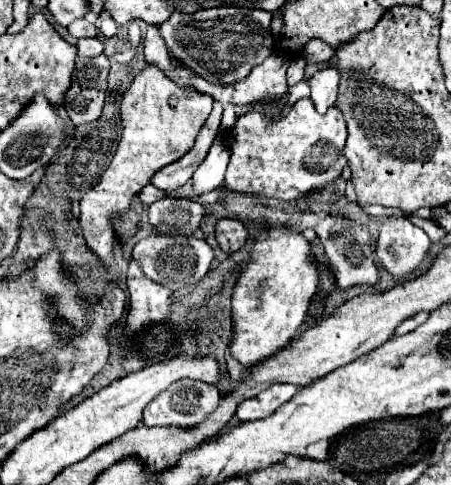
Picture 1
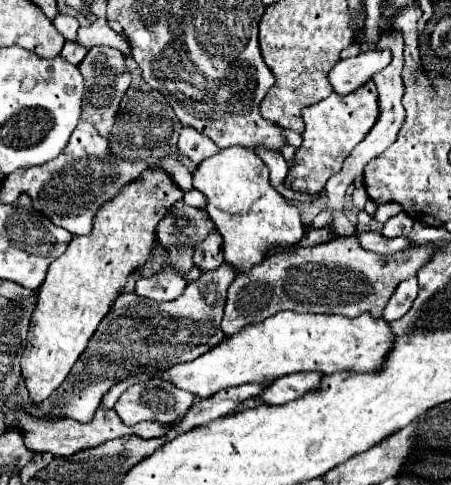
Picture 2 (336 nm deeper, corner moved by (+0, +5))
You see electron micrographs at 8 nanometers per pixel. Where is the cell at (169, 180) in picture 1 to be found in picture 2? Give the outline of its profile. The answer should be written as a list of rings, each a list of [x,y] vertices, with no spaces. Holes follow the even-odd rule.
[[[183,128],[183,130],[181,130],[177,148],[179,148],[181,154],[189,156],[195,164],[199,164],[203,158],[213,156],[213,154],[219,150],[209,138],[197,134],[197,132],[191,130],[191,128]]]

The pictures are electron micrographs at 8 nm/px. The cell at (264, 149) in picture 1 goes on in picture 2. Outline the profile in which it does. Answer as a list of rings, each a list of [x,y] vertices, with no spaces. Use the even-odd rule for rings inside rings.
[[[373,82],[365,84],[353,94],[347,94],[347,98],[333,92],[329,98],[305,108],[303,146],[295,154],[293,168],[289,168],[285,186],[293,188],[295,192],[309,192],[309,194],[321,192],[327,180],[341,170],[341,164],[351,154],[355,144],[367,136],[367,130],[371,130],[377,118],[379,118],[379,104]]]

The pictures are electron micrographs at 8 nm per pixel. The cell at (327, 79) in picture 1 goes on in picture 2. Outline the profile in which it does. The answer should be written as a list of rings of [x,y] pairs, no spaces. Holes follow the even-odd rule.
[[[365,50],[355,58],[341,60],[329,72],[329,82],[339,96],[347,96],[367,84],[377,72],[381,72],[391,62],[391,52],[387,50]]]

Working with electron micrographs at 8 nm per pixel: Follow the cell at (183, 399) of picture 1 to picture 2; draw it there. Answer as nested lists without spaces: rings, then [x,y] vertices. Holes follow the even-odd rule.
[[[149,376],[147,380],[141,380],[139,384],[133,384],[129,386],[121,396],[119,400],[115,402],[115,412],[119,414],[121,422],[127,424],[127,426],[135,426],[143,420],[157,420],[157,422],[173,422],[177,418],[181,418],[195,402],[195,396],[173,386],[171,382],[167,380],[161,380],[161,378],[155,378],[155,376]]]

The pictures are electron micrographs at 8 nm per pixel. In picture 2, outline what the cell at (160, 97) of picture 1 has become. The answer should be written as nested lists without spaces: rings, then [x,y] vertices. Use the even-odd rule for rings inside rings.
[[[149,168],[141,180],[127,184],[117,198],[99,208],[91,234],[75,236],[67,252],[49,266],[21,356],[21,374],[31,402],[41,404],[47,400],[69,376],[99,322],[123,292],[129,276],[151,256],[157,240],[155,226],[179,200],[183,200],[183,192],[171,178],[159,168]]]

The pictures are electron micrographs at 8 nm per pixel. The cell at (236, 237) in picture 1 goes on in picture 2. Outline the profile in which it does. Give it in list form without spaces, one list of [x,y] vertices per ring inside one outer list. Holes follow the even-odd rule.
[[[211,232],[205,242],[195,246],[193,264],[201,272],[215,270],[215,268],[219,268],[223,264],[223,240],[221,240],[219,232]]]

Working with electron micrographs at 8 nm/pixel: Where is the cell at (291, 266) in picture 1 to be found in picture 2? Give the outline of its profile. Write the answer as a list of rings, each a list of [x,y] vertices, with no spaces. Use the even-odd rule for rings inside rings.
[[[229,146],[219,150],[215,156],[205,158],[193,172],[193,186],[207,198],[207,214],[215,222],[219,234],[223,236],[223,250],[225,250],[225,262],[233,264],[237,272],[247,272],[251,266],[259,264],[269,248],[289,248],[297,244],[303,234],[305,226],[301,224],[299,210],[291,206],[269,182],[269,168],[265,162],[255,154],[251,148],[241,146]]]

